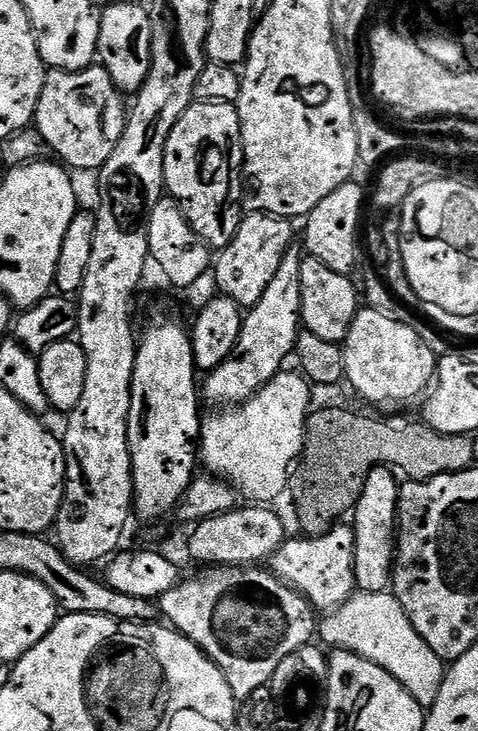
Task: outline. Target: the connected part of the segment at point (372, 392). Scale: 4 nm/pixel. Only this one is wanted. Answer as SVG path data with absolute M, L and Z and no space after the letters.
M367 306L357 311L342 347L347 383L352 383L353 390L372 404L423 397L429 391L438 367L438 358L430 346L426 346L410 326L402 326L402 322L394 322L394 318L386 318L386 314L378 314L378 310Z

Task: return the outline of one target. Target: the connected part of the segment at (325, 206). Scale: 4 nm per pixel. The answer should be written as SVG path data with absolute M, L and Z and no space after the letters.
M349 182L338 186L338 190L322 198L322 202L318 202L318 206L314 206L314 210L303 221L304 240L302 239L302 244L307 255L318 258L318 262L330 266L330 270L343 276L357 271L358 261L361 259L359 258L360 252L362 256L360 211L364 208L364 200L366 204L366 188L364 192L363 186L356 183Z

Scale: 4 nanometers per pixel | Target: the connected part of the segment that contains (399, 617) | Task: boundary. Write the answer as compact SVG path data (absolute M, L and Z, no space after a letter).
M357 590L342 607L333 608L323 619L318 624L318 636L325 640L325 645L333 644L333 649L353 652L374 662L374 666L382 666L382 670L394 677L424 709L431 708L442 690L446 664L426 646L422 634L414 630L395 594Z

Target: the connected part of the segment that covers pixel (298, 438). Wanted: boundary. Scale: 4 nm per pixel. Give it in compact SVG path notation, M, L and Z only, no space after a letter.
M281 370L277 372L276 376L270 381L266 387L262 390L258 390L250 399L245 400L243 404L239 406L229 407L227 410L220 410L217 416L212 416L203 421L200 425L200 438L198 441L198 456L202 461L203 467L204 464L209 473L213 477L219 478L221 481L227 482L231 487L235 488L237 493L241 497L244 496L245 501L248 502L271 502L277 498L278 494L282 494L289 487L289 475L293 470L294 465L300 458L301 452L304 446L304 427L307 424L307 418L310 413L310 405L308 403L312 400L313 389L310 387L307 380L304 379L303 375L299 371L293 370L293 372L288 372L289 370Z

